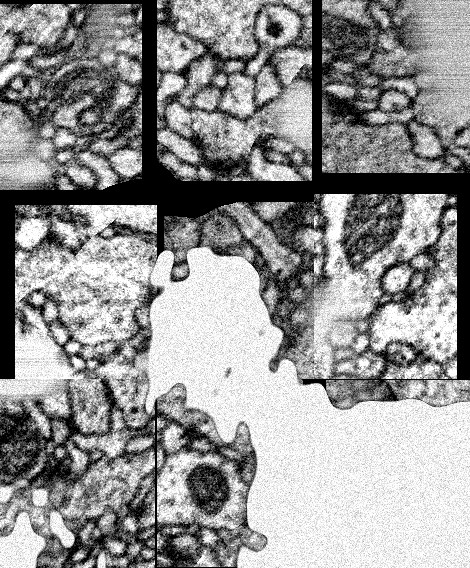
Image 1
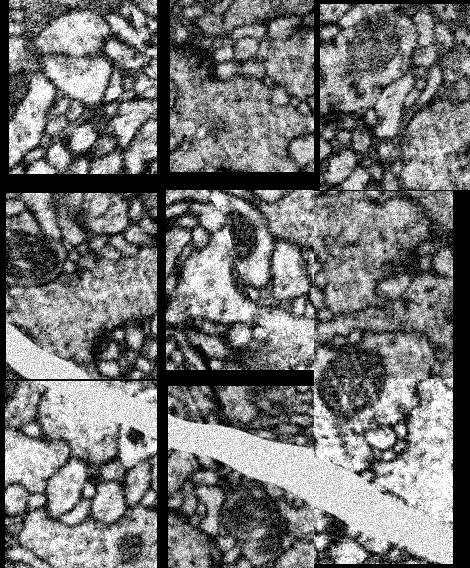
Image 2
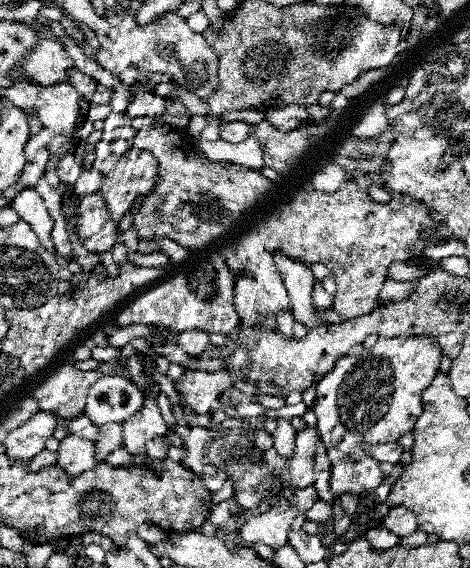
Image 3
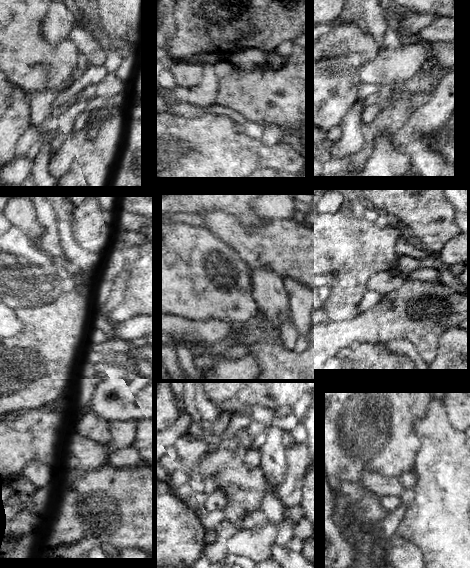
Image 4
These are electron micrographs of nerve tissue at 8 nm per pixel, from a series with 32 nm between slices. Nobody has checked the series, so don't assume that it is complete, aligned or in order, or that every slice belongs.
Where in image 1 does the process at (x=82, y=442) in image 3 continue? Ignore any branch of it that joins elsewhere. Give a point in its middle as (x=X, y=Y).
(x=239, y=100)

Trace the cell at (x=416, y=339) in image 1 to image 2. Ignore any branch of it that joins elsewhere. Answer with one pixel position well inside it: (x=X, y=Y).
(x=441, y=479)

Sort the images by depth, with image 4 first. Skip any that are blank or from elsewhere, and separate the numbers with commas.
4, 3, 2, 1

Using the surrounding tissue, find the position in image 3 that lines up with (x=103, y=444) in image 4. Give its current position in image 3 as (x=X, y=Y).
(x=97, y=443)

